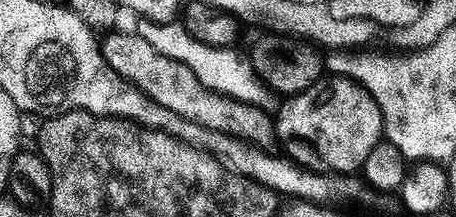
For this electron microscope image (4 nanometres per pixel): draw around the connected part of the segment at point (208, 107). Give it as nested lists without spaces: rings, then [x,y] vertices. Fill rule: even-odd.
[[[115,29],[105,36],[100,43],[102,55],[108,61],[110,69],[121,79],[133,83],[143,95],[155,103],[163,112],[171,111],[182,119],[187,119],[187,124],[194,127],[206,127],[208,130],[219,130],[220,133],[240,138],[244,142],[254,143],[258,147],[273,148],[276,143],[276,123],[265,111],[265,106],[254,101],[247,101],[241,97],[233,99],[230,95],[221,95],[221,90],[201,83],[180,61],[167,55],[156,53],[144,37],[136,33],[125,35],[122,29]]]

